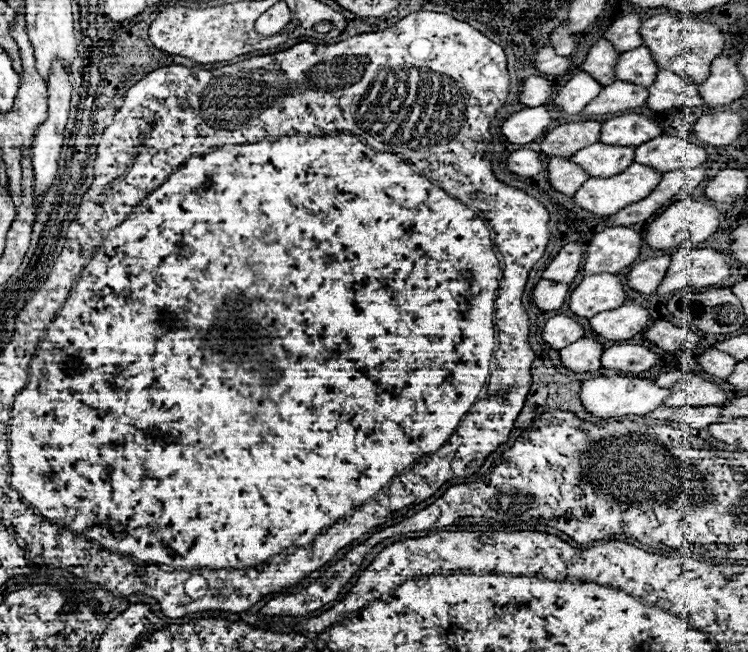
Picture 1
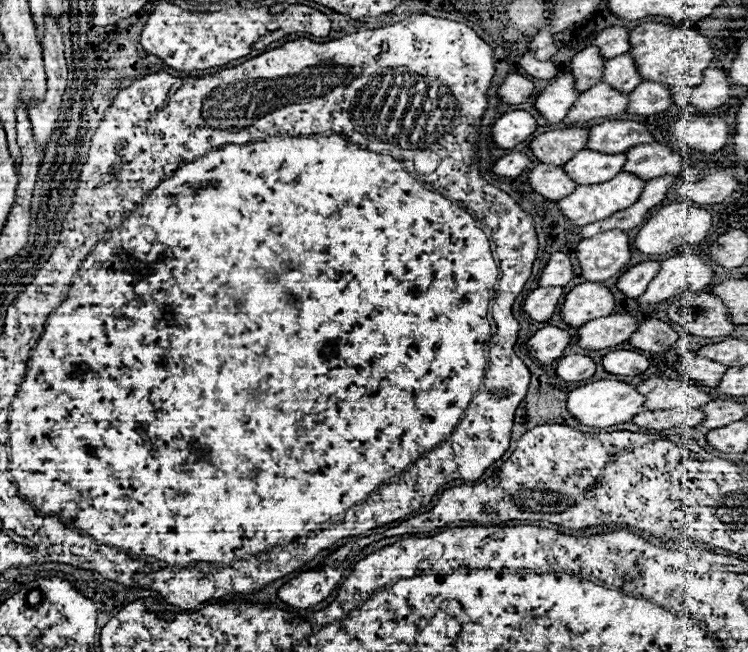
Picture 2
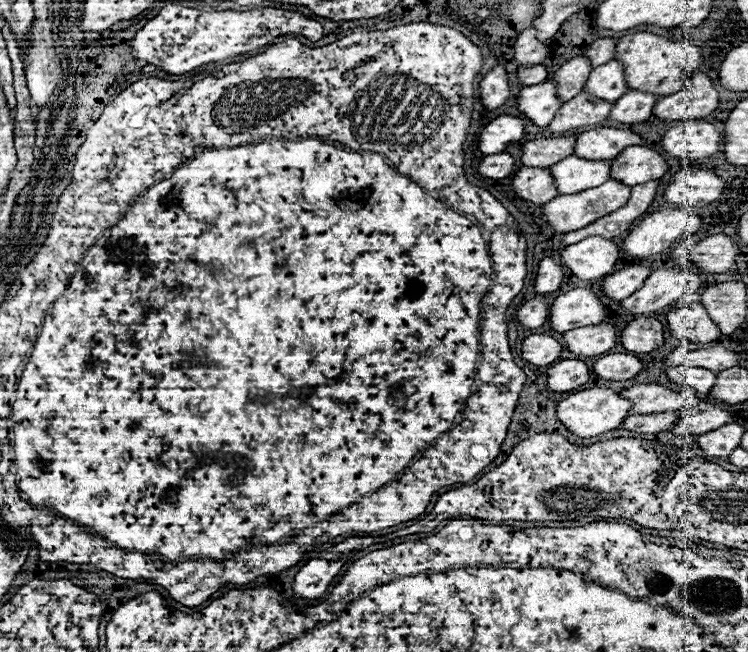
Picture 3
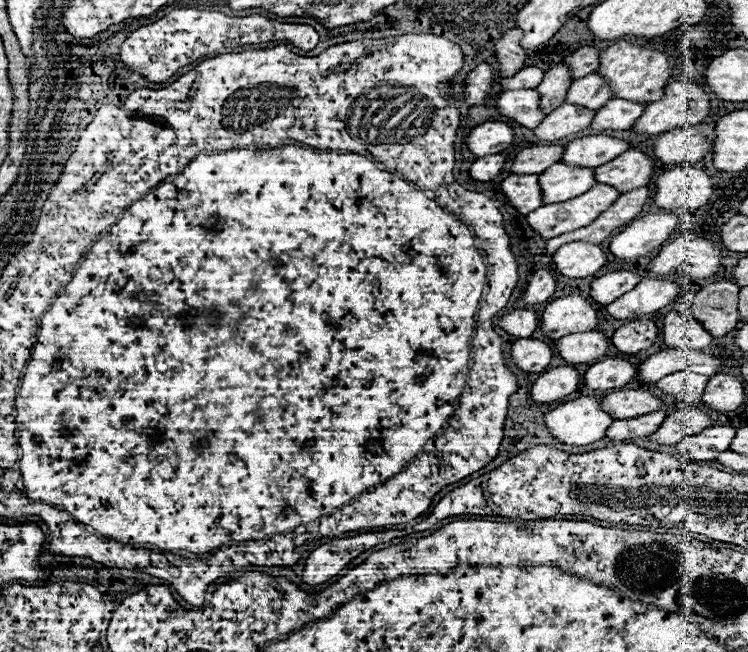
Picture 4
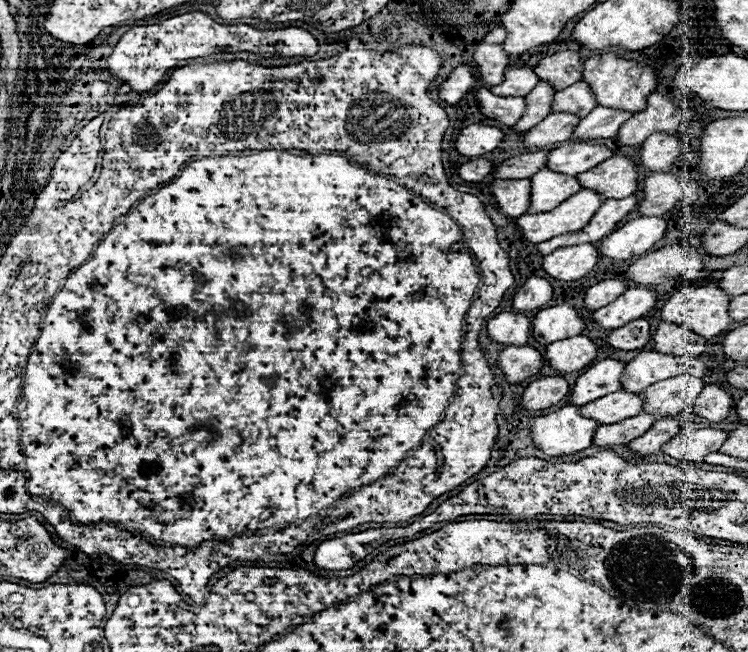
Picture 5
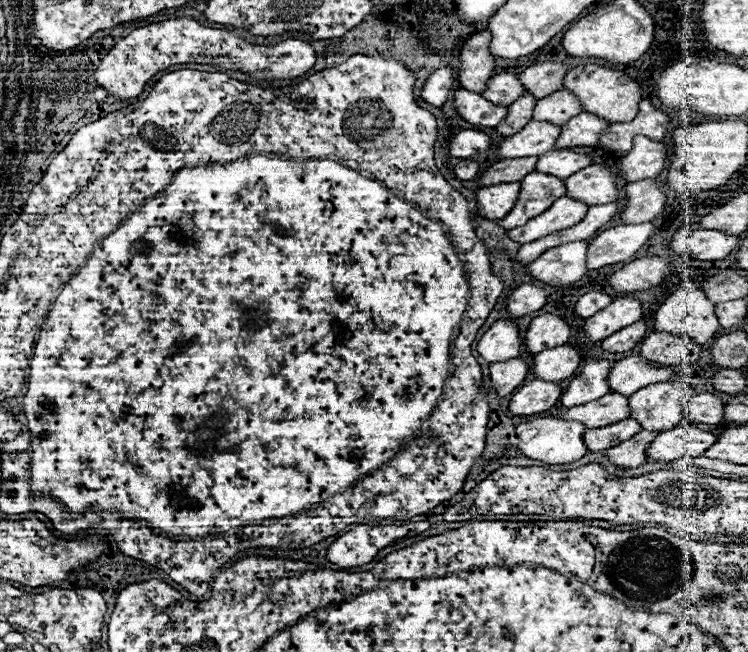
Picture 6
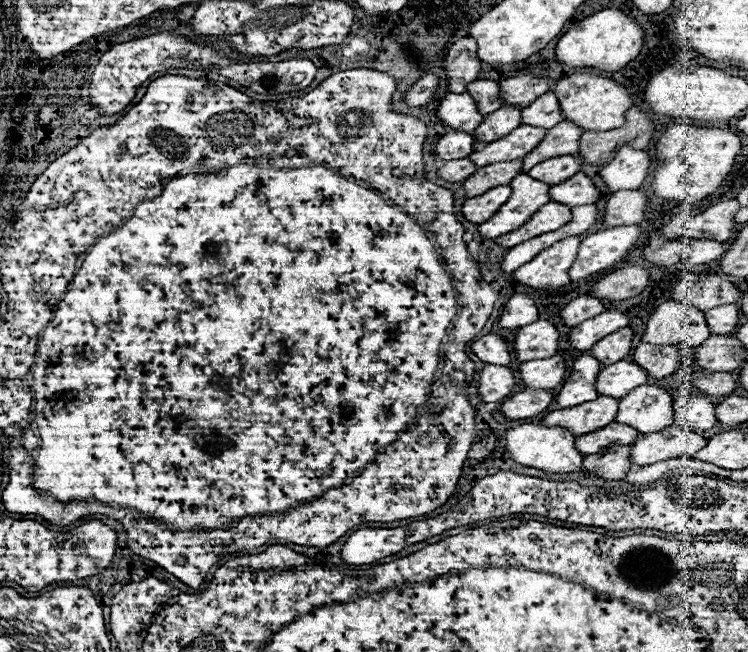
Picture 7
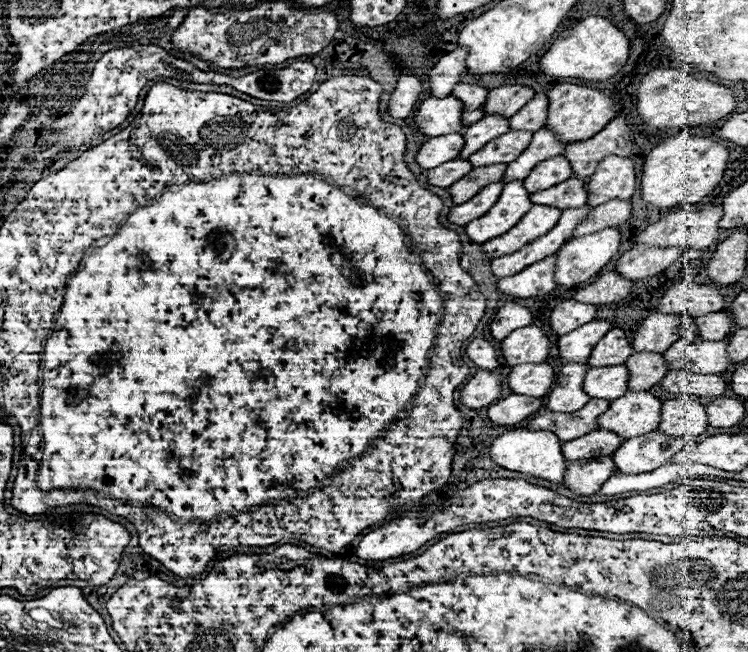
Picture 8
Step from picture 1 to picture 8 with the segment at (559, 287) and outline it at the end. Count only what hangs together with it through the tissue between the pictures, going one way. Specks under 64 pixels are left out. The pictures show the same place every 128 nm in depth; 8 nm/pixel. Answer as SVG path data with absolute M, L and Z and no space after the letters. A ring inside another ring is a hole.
M474 338L468 348L466 348L470 360L474 360L474 364L478 368L488 368L488 370L494 370L500 366L500 360L498 360L498 350L488 342L488 340L482 340L482 338Z

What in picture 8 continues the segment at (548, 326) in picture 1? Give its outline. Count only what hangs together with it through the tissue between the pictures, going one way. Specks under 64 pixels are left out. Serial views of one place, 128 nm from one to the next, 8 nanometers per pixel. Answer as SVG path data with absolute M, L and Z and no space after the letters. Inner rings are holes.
M478 370L462 388L460 398L468 408L488 408L500 398L502 380L504 376L498 370Z

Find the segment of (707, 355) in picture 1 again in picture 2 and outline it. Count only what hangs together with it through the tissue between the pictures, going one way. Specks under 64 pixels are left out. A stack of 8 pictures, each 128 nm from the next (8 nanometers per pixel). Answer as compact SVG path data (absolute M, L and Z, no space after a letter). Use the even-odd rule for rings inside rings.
M696 356L686 368L684 368L684 378L688 380L696 380L702 386L710 386L716 388L724 376L724 372L728 370L728 366L708 360L708 358L700 358Z

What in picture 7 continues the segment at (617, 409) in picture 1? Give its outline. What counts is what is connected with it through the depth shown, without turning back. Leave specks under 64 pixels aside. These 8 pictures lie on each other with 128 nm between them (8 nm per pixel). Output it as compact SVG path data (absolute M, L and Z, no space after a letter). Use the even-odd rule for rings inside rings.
M520 424L506 432L506 448L510 456L522 464L546 472L578 472L582 468L582 454L574 448L576 436L566 428L548 428L544 424Z

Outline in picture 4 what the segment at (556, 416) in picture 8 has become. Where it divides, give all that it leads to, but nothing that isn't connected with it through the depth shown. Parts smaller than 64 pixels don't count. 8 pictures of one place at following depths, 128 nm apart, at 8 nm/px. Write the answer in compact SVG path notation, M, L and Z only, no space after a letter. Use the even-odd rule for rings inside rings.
M644 388L612 392L602 398L602 404L604 404L604 410L612 412L618 420L644 416L666 406L664 400L660 400L650 390L644 390Z

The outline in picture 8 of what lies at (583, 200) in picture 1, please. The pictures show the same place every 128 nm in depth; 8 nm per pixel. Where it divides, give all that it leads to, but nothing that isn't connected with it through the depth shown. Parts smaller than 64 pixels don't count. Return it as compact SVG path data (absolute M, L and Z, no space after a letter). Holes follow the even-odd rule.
M532 206L530 212L520 220L520 224L516 224L504 236L488 240L484 244L484 252L488 252L490 258L512 254L520 250L524 244L550 232L558 224L560 216L562 216L562 210L554 206Z

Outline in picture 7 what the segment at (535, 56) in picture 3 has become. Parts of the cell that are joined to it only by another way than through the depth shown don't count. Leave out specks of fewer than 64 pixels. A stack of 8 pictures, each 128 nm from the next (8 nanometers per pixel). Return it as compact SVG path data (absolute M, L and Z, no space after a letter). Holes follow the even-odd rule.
M464 36L454 42L446 54L446 80L450 92L466 92L466 86L474 82L482 70L482 62L476 56L476 40Z

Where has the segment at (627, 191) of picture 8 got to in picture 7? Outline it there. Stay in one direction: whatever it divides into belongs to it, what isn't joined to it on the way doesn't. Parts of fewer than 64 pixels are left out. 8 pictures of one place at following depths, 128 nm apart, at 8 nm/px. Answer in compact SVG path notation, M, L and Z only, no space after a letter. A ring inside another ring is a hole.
M632 146L620 148L616 158L600 170L604 184L610 192L616 190L636 190L644 184L646 176L650 174L652 158L648 150L636 150Z

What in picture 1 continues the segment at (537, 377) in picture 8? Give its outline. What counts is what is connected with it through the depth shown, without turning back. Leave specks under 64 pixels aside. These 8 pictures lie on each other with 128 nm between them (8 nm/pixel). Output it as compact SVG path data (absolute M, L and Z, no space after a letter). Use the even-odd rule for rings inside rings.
M622 304L620 308L600 312L590 318L592 332L606 340L630 340L648 328L650 312L642 304Z

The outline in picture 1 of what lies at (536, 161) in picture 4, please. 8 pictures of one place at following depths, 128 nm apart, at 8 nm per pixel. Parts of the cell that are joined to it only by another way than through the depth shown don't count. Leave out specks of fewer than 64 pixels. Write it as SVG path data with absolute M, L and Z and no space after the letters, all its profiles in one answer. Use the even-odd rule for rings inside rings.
M582 120L572 124L562 124L548 132L540 142L540 150L546 156L572 156L574 152L596 144L600 140L602 122L596 120Z

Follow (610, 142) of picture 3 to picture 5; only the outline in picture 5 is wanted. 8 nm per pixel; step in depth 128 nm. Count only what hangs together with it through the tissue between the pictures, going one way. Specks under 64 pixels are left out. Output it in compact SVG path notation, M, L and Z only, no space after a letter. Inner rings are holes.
M570 142L566 146L550 150L548 158L548 168L564 174L578 176L604 160L612 158L614 150L604 146L604 144L586 144L586 142Z

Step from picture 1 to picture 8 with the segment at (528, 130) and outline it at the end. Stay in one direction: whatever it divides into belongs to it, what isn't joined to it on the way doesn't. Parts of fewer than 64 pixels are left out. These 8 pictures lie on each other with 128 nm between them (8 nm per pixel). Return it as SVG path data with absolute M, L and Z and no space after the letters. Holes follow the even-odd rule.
M446 134L446 136L436 136L430 138L418 152L418 164L426 170L436 168L436 164L444 164L448 160L454 160L460 156L464 146L464 136L462 134Z

